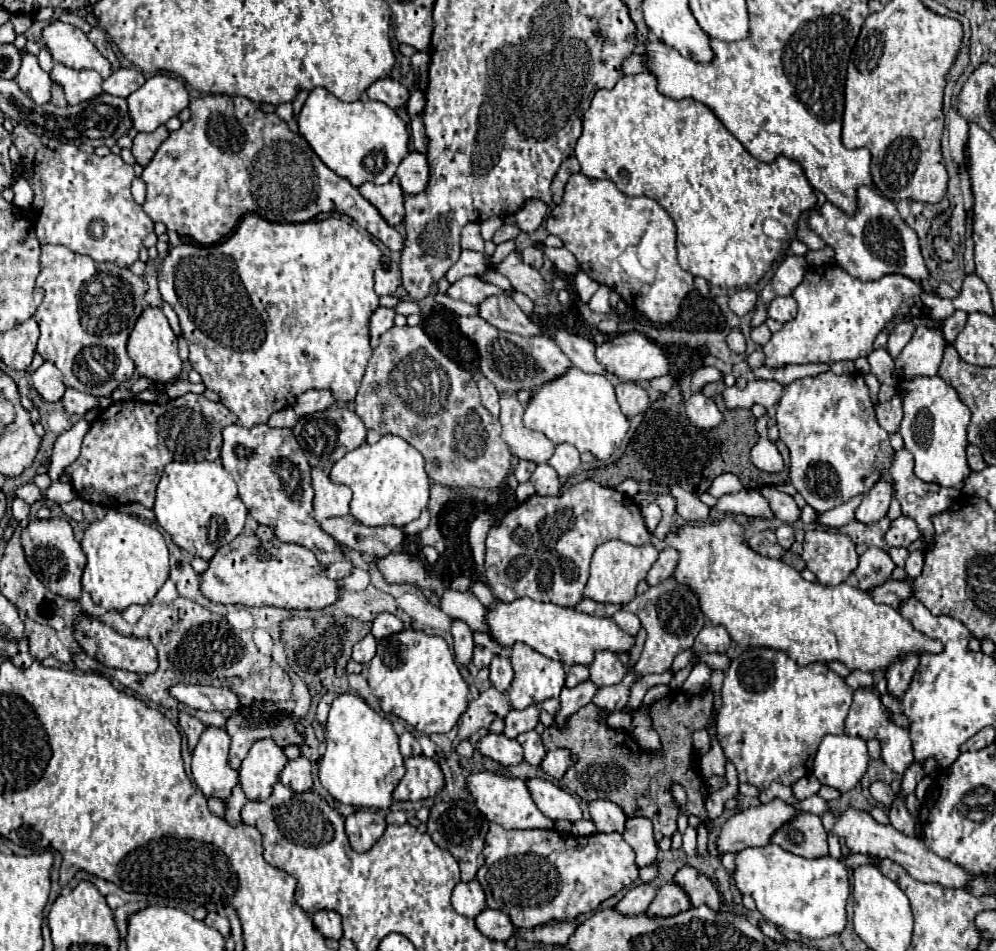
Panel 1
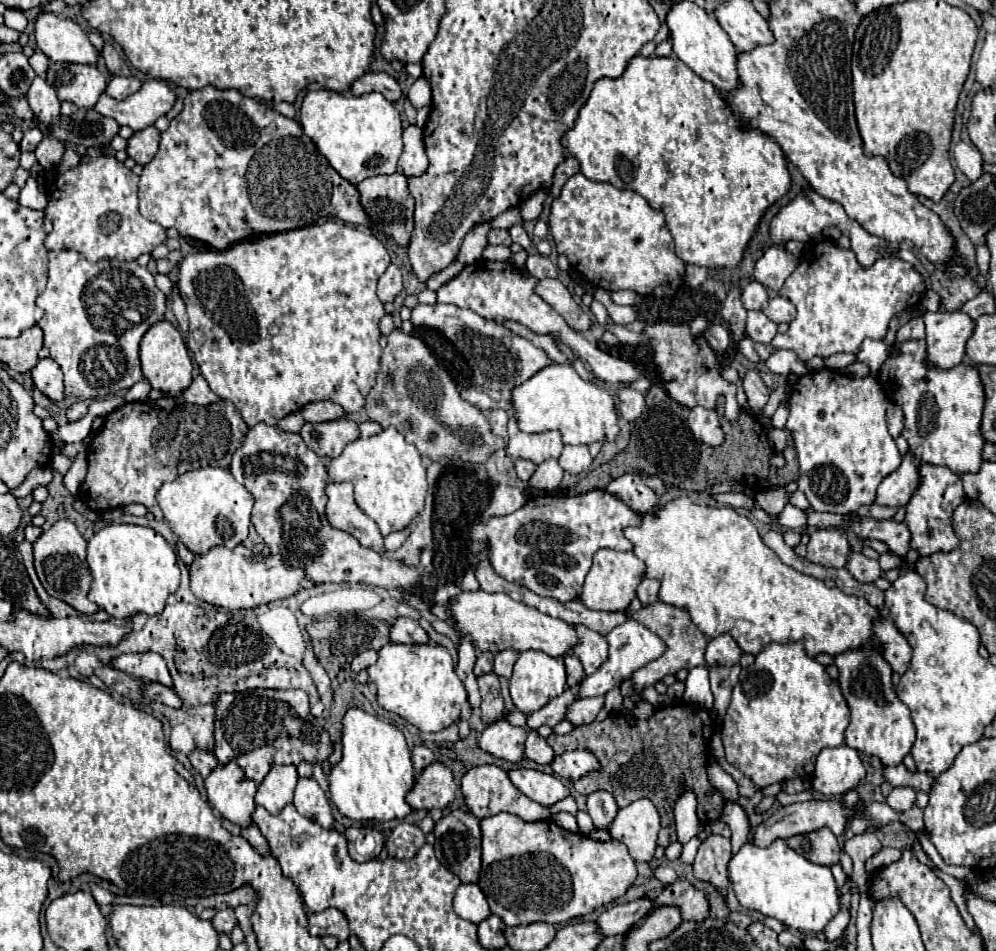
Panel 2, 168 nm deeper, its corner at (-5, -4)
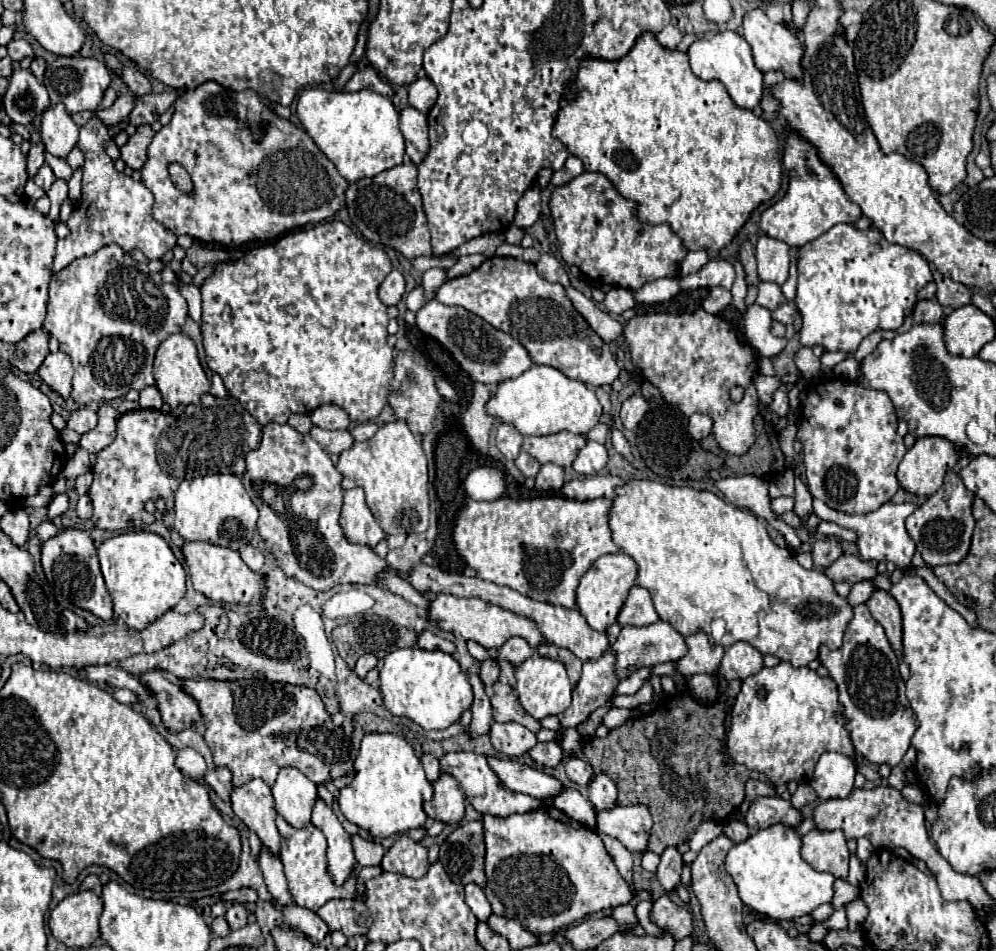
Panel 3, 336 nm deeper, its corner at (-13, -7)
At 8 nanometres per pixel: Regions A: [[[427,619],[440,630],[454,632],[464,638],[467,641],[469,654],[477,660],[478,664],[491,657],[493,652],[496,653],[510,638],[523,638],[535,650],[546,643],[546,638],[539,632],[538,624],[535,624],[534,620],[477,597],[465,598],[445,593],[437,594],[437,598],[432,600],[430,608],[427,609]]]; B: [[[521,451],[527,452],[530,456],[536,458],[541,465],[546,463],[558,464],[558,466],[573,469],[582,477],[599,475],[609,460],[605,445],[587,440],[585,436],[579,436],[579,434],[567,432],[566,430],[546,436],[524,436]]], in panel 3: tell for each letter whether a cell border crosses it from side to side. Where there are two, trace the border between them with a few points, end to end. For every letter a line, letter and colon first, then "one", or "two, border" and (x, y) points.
A: two, border (467, 641), (470, 639), (477, 641), (492, 652)
B: two, border (587, 440), (577, 451), (570, 467)

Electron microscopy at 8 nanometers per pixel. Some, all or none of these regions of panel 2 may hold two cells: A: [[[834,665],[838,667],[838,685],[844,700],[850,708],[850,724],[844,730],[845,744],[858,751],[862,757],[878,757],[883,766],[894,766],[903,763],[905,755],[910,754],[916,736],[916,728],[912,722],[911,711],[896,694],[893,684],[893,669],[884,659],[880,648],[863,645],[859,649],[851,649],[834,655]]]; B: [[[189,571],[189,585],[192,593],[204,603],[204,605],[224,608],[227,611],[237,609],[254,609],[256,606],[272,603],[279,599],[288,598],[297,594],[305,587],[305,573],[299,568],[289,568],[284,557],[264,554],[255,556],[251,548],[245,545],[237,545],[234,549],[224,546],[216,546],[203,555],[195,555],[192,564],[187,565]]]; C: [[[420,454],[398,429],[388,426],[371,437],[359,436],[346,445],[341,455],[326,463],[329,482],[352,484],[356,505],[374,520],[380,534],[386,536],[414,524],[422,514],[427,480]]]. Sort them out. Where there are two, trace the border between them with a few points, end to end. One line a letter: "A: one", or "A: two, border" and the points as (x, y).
A: one
B: one
C: one

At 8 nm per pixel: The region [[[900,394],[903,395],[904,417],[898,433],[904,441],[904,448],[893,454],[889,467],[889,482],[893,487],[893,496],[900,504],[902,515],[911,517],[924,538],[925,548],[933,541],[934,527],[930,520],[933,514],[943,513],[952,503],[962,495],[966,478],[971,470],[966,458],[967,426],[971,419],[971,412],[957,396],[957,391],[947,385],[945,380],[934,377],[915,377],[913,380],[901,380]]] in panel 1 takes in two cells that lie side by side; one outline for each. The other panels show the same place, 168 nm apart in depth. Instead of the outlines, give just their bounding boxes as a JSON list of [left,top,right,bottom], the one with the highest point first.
[[898,377,971,490],[889,449,962,548]]

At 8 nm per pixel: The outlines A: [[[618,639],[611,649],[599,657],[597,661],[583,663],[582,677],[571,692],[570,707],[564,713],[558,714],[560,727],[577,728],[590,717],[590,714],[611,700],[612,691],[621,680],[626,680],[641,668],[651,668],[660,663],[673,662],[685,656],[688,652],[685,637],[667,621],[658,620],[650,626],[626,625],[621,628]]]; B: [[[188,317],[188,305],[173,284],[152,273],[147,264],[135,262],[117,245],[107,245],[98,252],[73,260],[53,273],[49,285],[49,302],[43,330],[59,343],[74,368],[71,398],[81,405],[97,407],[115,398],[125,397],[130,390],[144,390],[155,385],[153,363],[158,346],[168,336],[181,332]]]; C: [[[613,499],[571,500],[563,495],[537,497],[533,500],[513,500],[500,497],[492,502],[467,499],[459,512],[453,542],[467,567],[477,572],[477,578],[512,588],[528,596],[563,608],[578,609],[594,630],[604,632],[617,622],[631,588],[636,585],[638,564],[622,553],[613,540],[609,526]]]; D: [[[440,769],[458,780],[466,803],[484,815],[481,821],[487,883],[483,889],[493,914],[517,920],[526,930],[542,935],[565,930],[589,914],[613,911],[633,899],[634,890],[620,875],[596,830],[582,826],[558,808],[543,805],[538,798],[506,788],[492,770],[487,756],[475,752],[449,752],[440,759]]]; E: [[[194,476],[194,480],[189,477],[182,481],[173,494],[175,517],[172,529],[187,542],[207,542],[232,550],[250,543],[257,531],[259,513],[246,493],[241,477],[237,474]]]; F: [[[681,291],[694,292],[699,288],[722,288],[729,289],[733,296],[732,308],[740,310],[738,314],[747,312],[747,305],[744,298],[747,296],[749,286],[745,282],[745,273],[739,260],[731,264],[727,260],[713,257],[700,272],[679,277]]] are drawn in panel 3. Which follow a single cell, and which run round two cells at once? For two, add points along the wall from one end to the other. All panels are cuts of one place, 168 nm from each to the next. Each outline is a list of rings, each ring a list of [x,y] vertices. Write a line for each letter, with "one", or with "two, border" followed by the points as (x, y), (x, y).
A: two, border (611, 648), (614, 654), (614, 674), (620, 680)
B: one
C: two, border (621, 553), (605, 553), (581, 576), (575, 590), (575, 606), (577, 608)
D: two, border (543, 805), (531, 811), (512, 813), (505, 817), (498, 817), (487, 813), (484, 815)
E: one
F: two, border (733, 264), (735, 279), (731, 289)

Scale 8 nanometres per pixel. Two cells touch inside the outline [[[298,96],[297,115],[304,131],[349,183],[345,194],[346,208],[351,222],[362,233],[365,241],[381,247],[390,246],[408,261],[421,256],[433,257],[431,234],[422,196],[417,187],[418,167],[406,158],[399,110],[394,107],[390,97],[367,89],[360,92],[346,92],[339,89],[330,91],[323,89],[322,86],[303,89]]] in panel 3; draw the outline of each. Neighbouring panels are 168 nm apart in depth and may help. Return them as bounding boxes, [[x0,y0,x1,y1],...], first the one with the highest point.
[[297,86,405,183],[345,158,433,261]]

